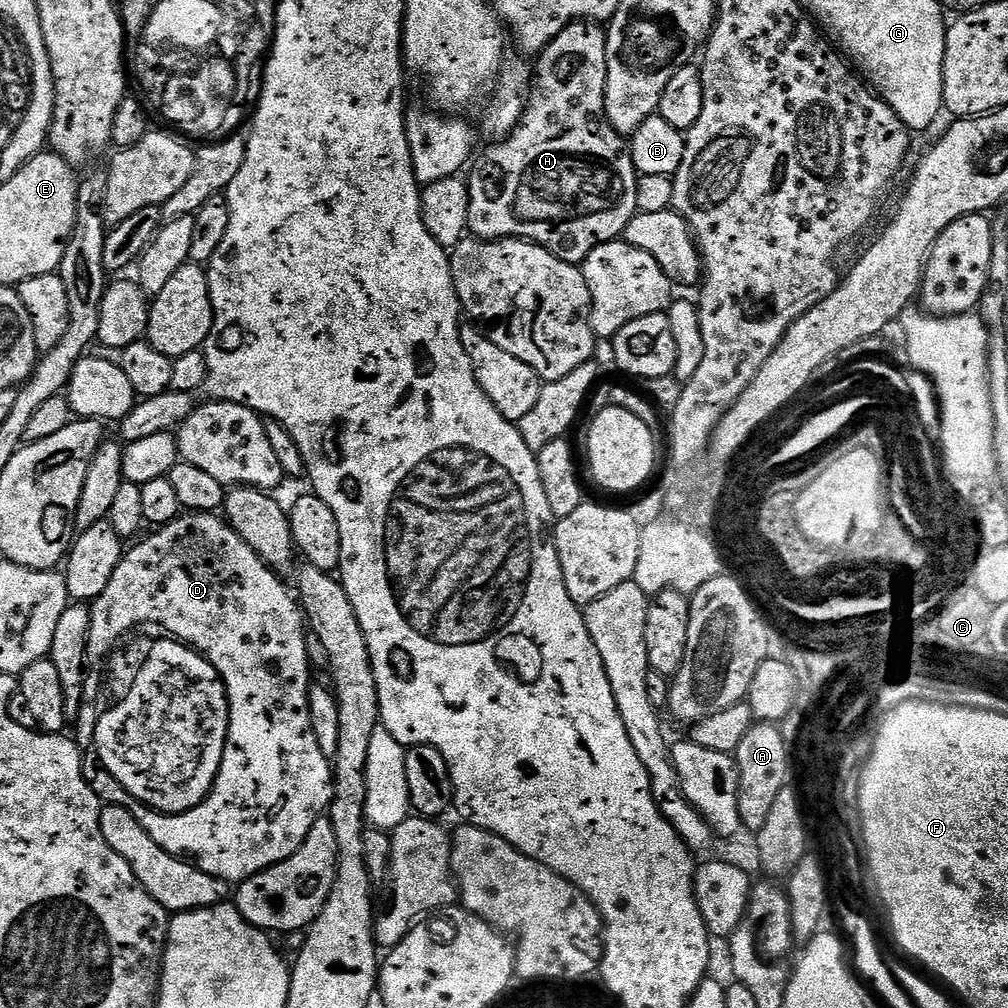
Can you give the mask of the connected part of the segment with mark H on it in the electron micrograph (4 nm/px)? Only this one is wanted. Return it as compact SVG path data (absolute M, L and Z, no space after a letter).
M577 20L575 24L566 26L566 30L562 30L562 34L558 34L558 38L550 41L545 46L544 51L539 53L537 60L540 61L536 64L536 72L534 68L534 83L531 85L530 95L527 97L524 112L521 113L520 120L516 123L516 128L499 142L493 143L496 144L493 148L486 149L484 157L480 161L477 159L467 173L466 179L468 181L468 193L470 194L468 230L473 237L482 240L506 240L509 238L531 240L533 244L550 250L550 254L562 258L568 264L577 266L583 265L584 259L598 246L623 237L626 226L636 216L638 211L636 206L638 173L632 161L632 153L625 137L618 135L606 118L604 95L606 94L607 41L608 33L603 23Z

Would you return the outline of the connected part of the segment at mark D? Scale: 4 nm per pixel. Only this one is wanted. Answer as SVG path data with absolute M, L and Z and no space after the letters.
M211 512L181 514L176 517L174 522L157 527L153 532L156 533L149 540L142 541L137 548L129 547L125 551L123 558L120 560L118 570L114 570L114 578L110 578L110 586L106 586L106 590L102 590L99 598L91 601L92 617L90 618L90 634L88 635L89 661L95 662L95 660L106 659L115 650L116 643L131 628L136 628L139 624L157 624L158 629L163 630L165 633L172 628L167 635L184 645L188 645L188 647L199 652L201 656L204 656L223 680L228 693L228 740L225 742L221 766L217 772L216 780L212 784L210 793L200 804L194 806L188 812L168 815L149 808L146 804L139 801L138 798L132 797L123 788L122 783L118 782L118 779L114 778L113 774L108 773L101 766L96 766L93 772L91 769L87 773L88 785L91 786L96 797L104 804L122 806L126 810L130 810L134 814L134 818L138 818L138 822L144 827L146 834L150 834L150 838L154 838L154 842L158 842L158 846L162 846L162 850L166 850L172 856L179 856L195 864L207 876L214 876L217 880L225 882L248 880L254 874L258 874L262 870L266 870L270 866L274 866L278 862L290 858L290 854L297 852L302 846L306 834L310 834L310 826L314 826L314 822L319 816L327 813L328 805L332 803L332 765L329 757L324 756L322 750L318 750L318 738L314 738L314 730L310 726L310 710L308 709L308 689L310 687L308 672L310 673L310 665L306 652L306 617L298 603L297 597L293 595L290 588L290 593L288 593L287 586L280 581L283 579L273 572L254 550L250 550L250 546L246 546L244 539L228 525L227 520L221 518L219 515Z

